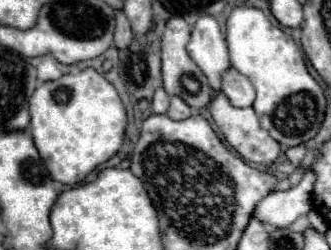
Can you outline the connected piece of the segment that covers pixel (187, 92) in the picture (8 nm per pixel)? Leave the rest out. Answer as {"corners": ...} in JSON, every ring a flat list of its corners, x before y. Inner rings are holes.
{"corners":[[169,19,167,29,161,39,161,61,163,61,163,87,169,95,179,95,187,105,193,109,201,109,211,101,213,89,209,87,203,71,193,63,193,59,187,55,187,43,189,43,191,27,183,19]]}

